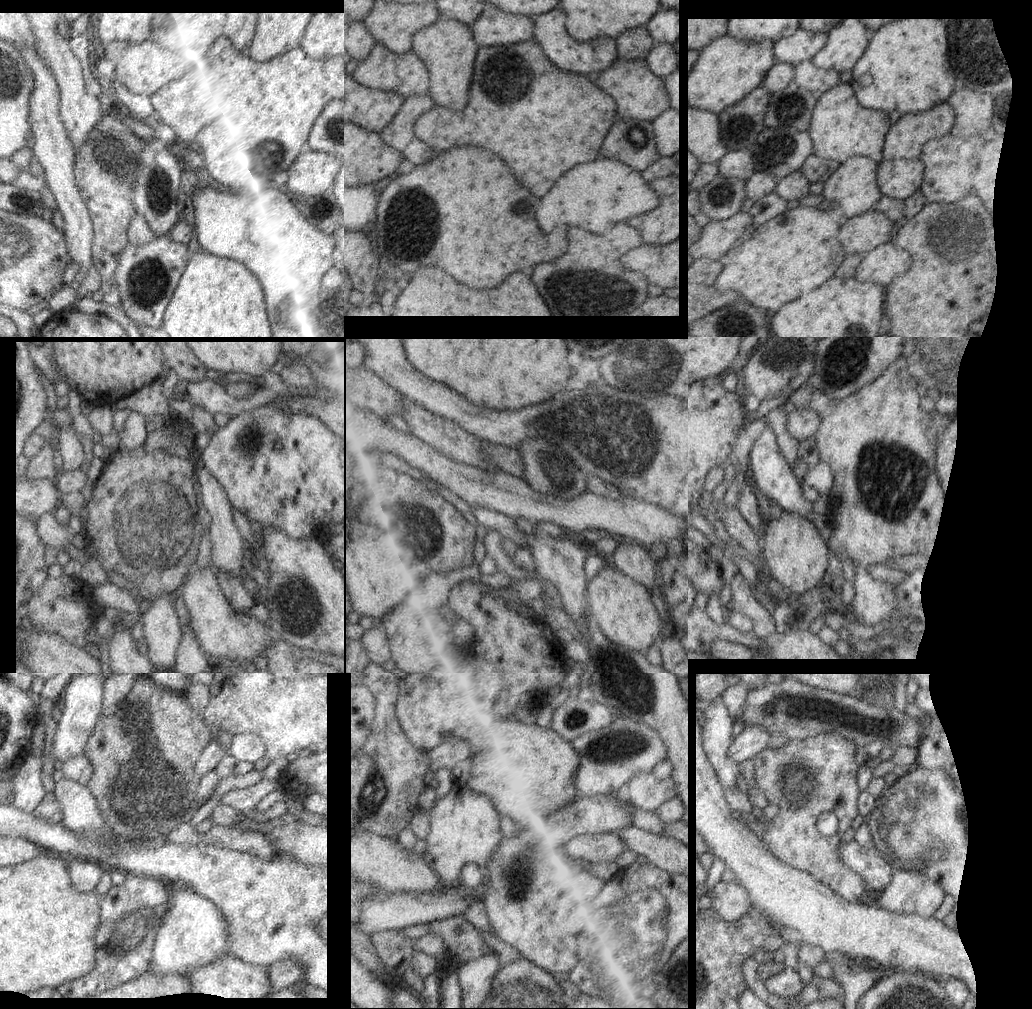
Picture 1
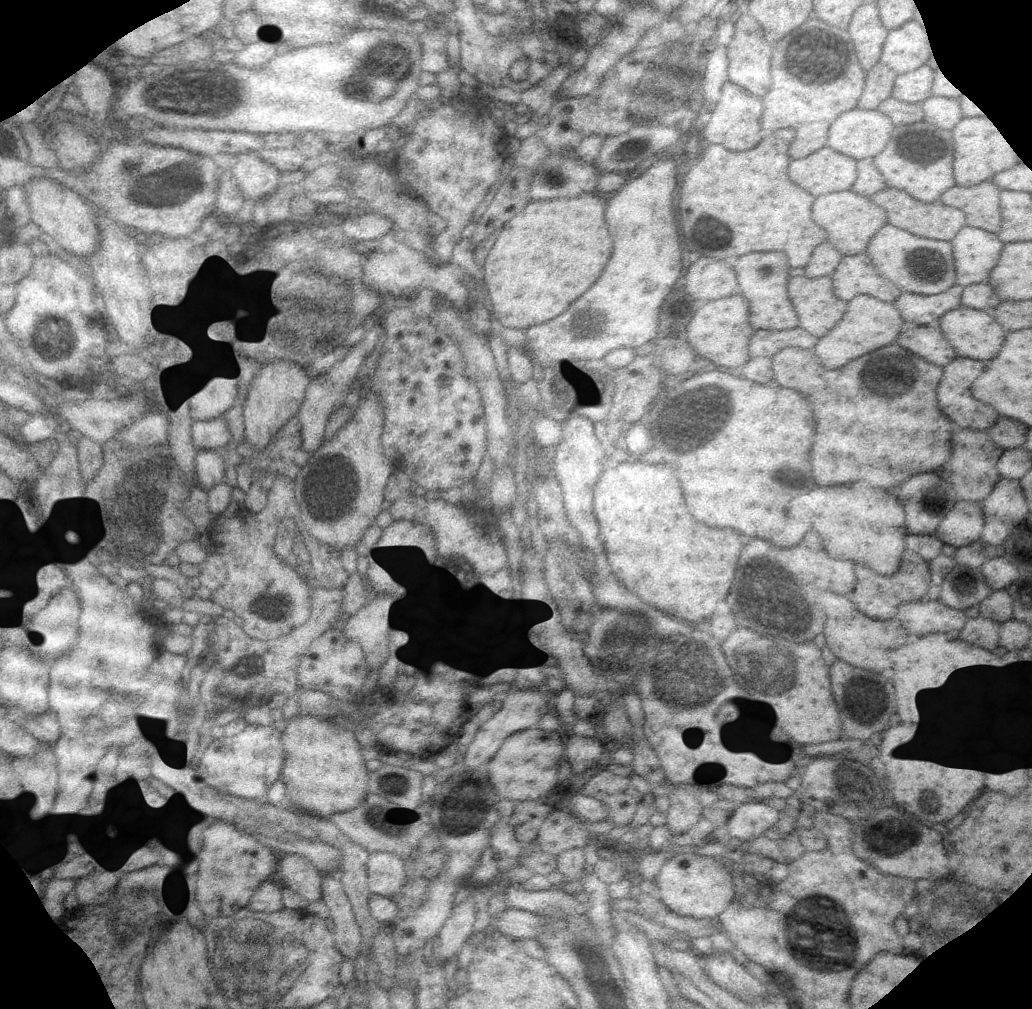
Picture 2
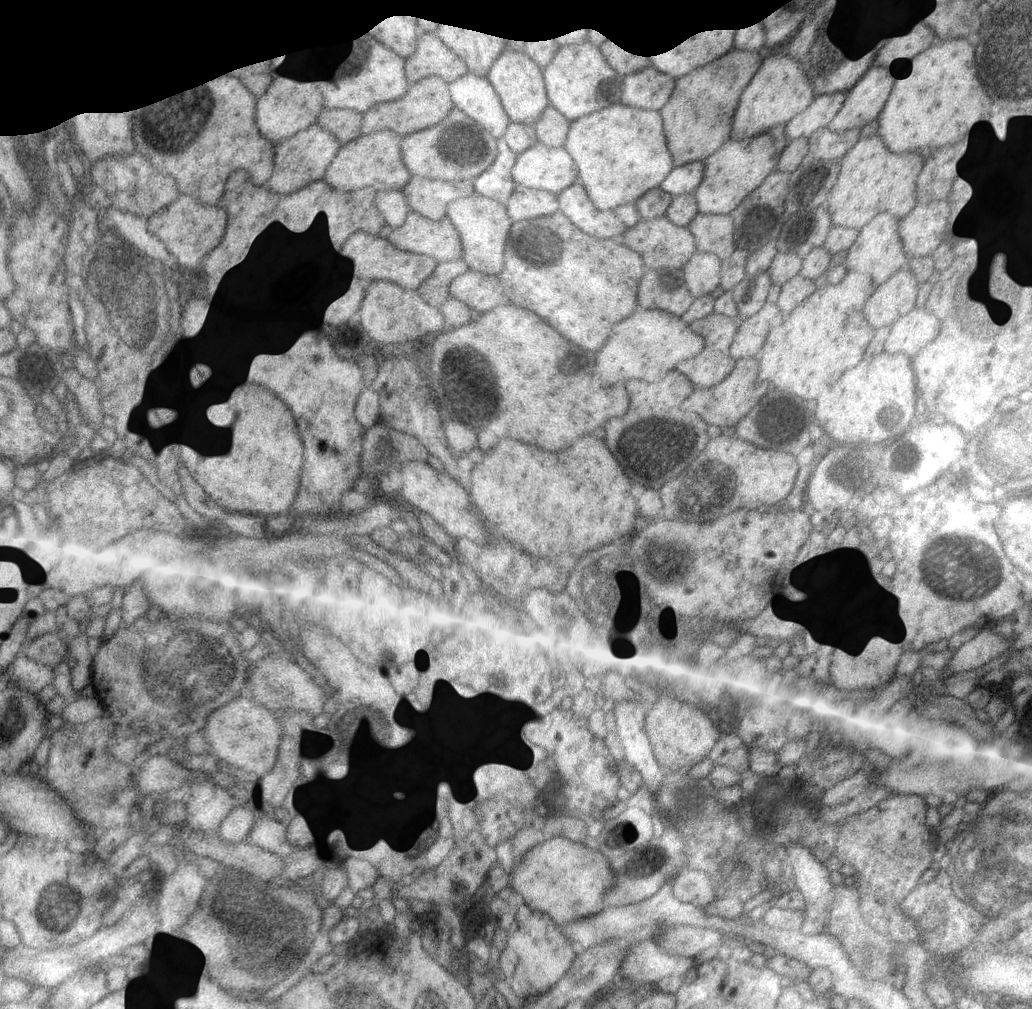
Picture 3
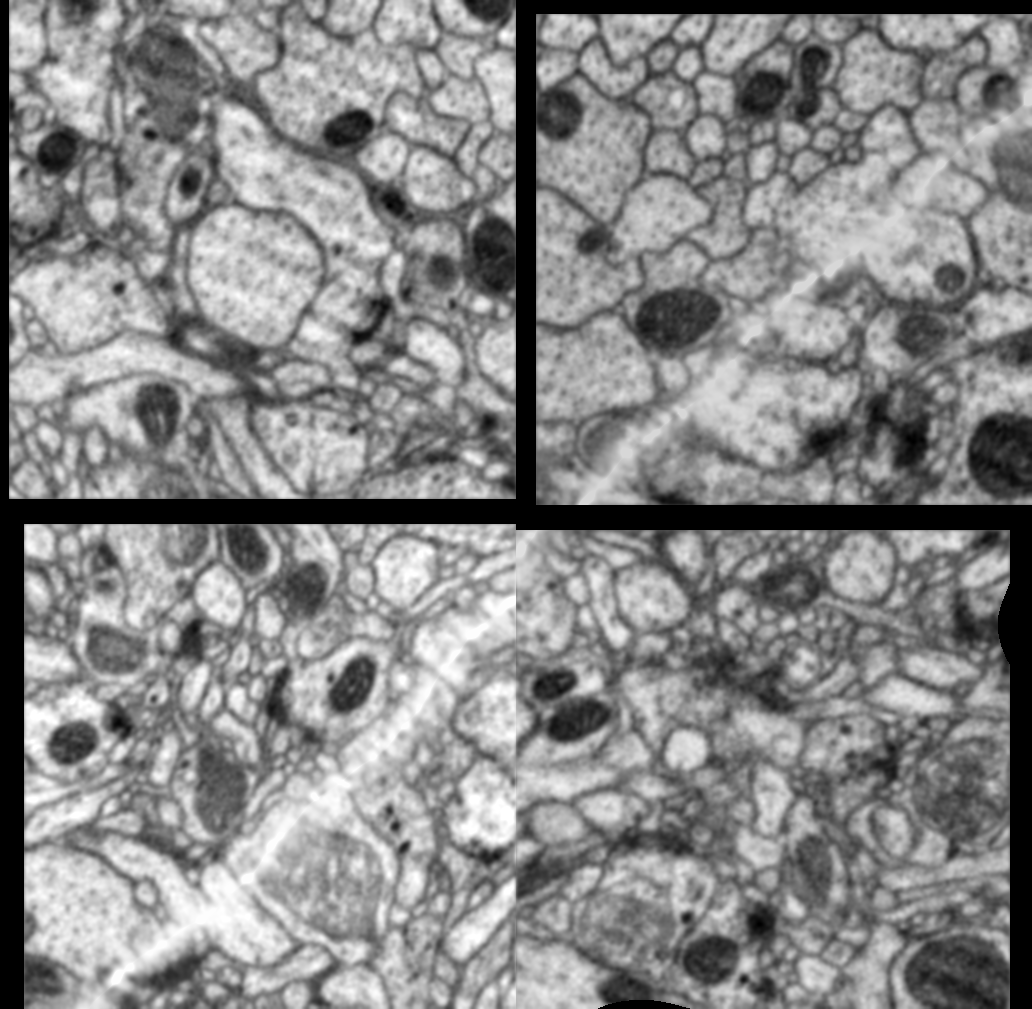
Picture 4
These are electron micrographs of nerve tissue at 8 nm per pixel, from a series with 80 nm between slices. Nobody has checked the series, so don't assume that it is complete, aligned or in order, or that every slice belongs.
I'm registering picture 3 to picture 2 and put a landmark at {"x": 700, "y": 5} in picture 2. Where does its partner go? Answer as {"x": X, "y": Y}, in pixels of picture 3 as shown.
{"x": 63, "y": 210}

